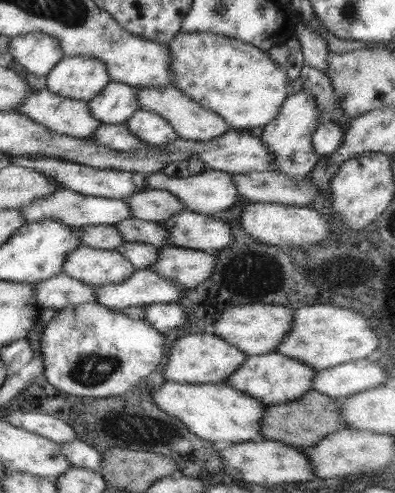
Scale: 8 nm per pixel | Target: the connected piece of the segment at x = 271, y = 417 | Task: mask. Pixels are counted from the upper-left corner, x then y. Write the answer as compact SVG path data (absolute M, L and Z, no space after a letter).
M311 389L298 399L266 405L261 426L262 440L283 442L293 447L300 447L307 451L317 441L328 433L335 432L341 426L345 427L345 419L341 415L340 399L327 396Z

